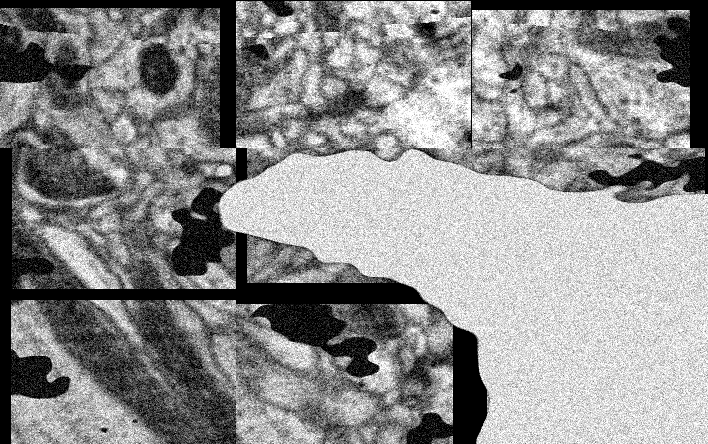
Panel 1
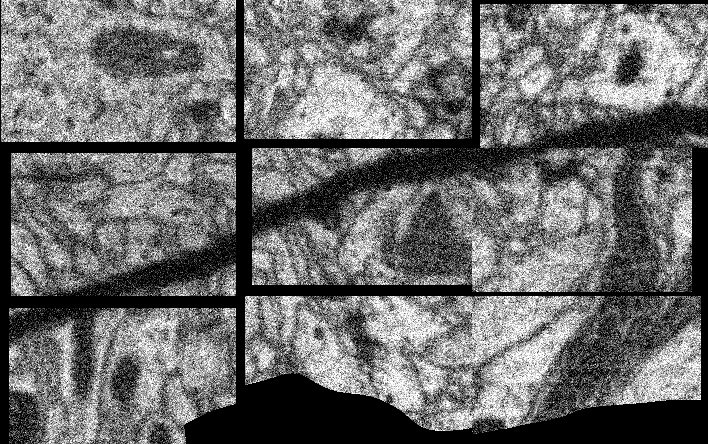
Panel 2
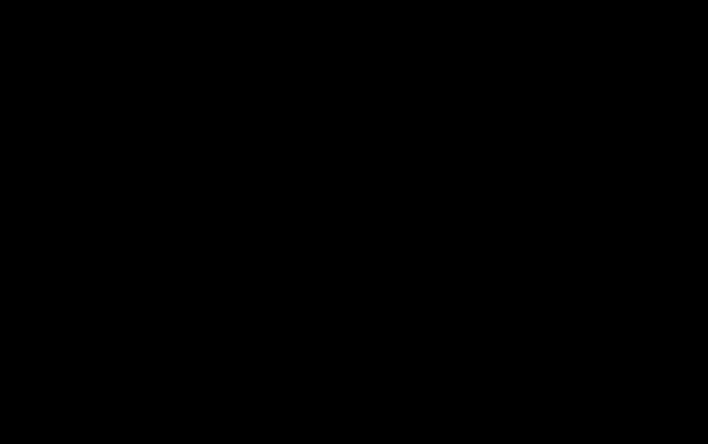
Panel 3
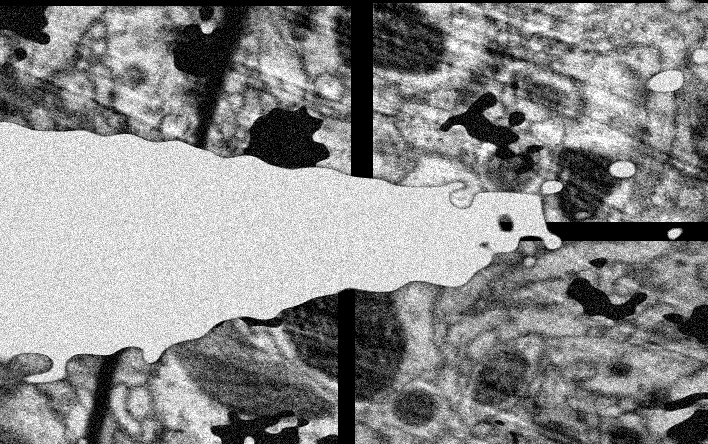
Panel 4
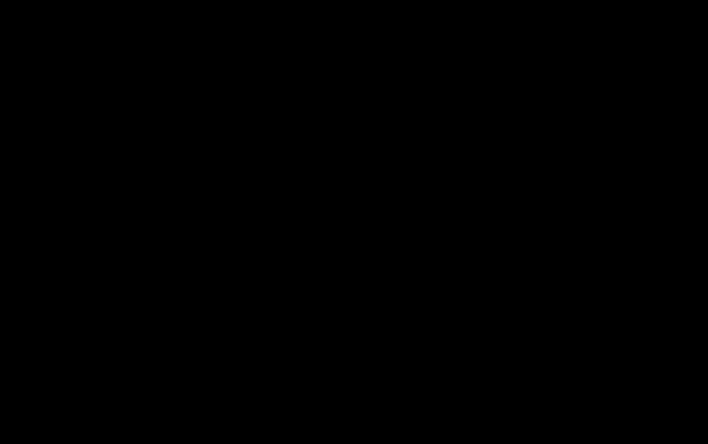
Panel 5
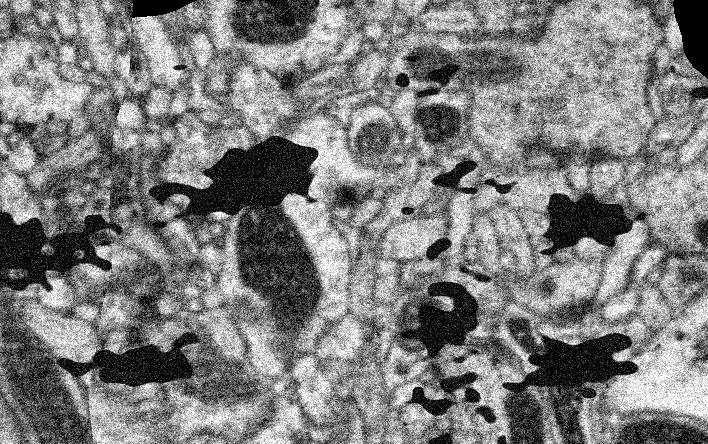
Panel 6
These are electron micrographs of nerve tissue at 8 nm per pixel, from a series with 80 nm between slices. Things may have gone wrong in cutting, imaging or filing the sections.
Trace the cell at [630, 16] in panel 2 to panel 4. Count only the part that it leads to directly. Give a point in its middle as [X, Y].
[143, 52]

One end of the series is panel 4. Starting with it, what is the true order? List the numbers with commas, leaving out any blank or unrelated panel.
4, 6, 2, 1

